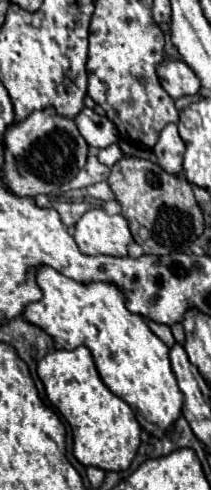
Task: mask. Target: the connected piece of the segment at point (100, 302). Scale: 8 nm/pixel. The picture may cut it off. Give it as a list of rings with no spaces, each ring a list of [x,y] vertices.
[[[39,267],[37,283],[43,299],[29,303],[23,317],[45,329],[57,347],[73,351],[77,345],[85,345],[93,355],[103,383],[131,405],[141,427],[159,439],[165,437],[167,429],[181,417],[185,403],[171,369],[169,347],[151,333],[141,317],[125,309],[123,293],[111,283],[83,285],[51,267]]]

